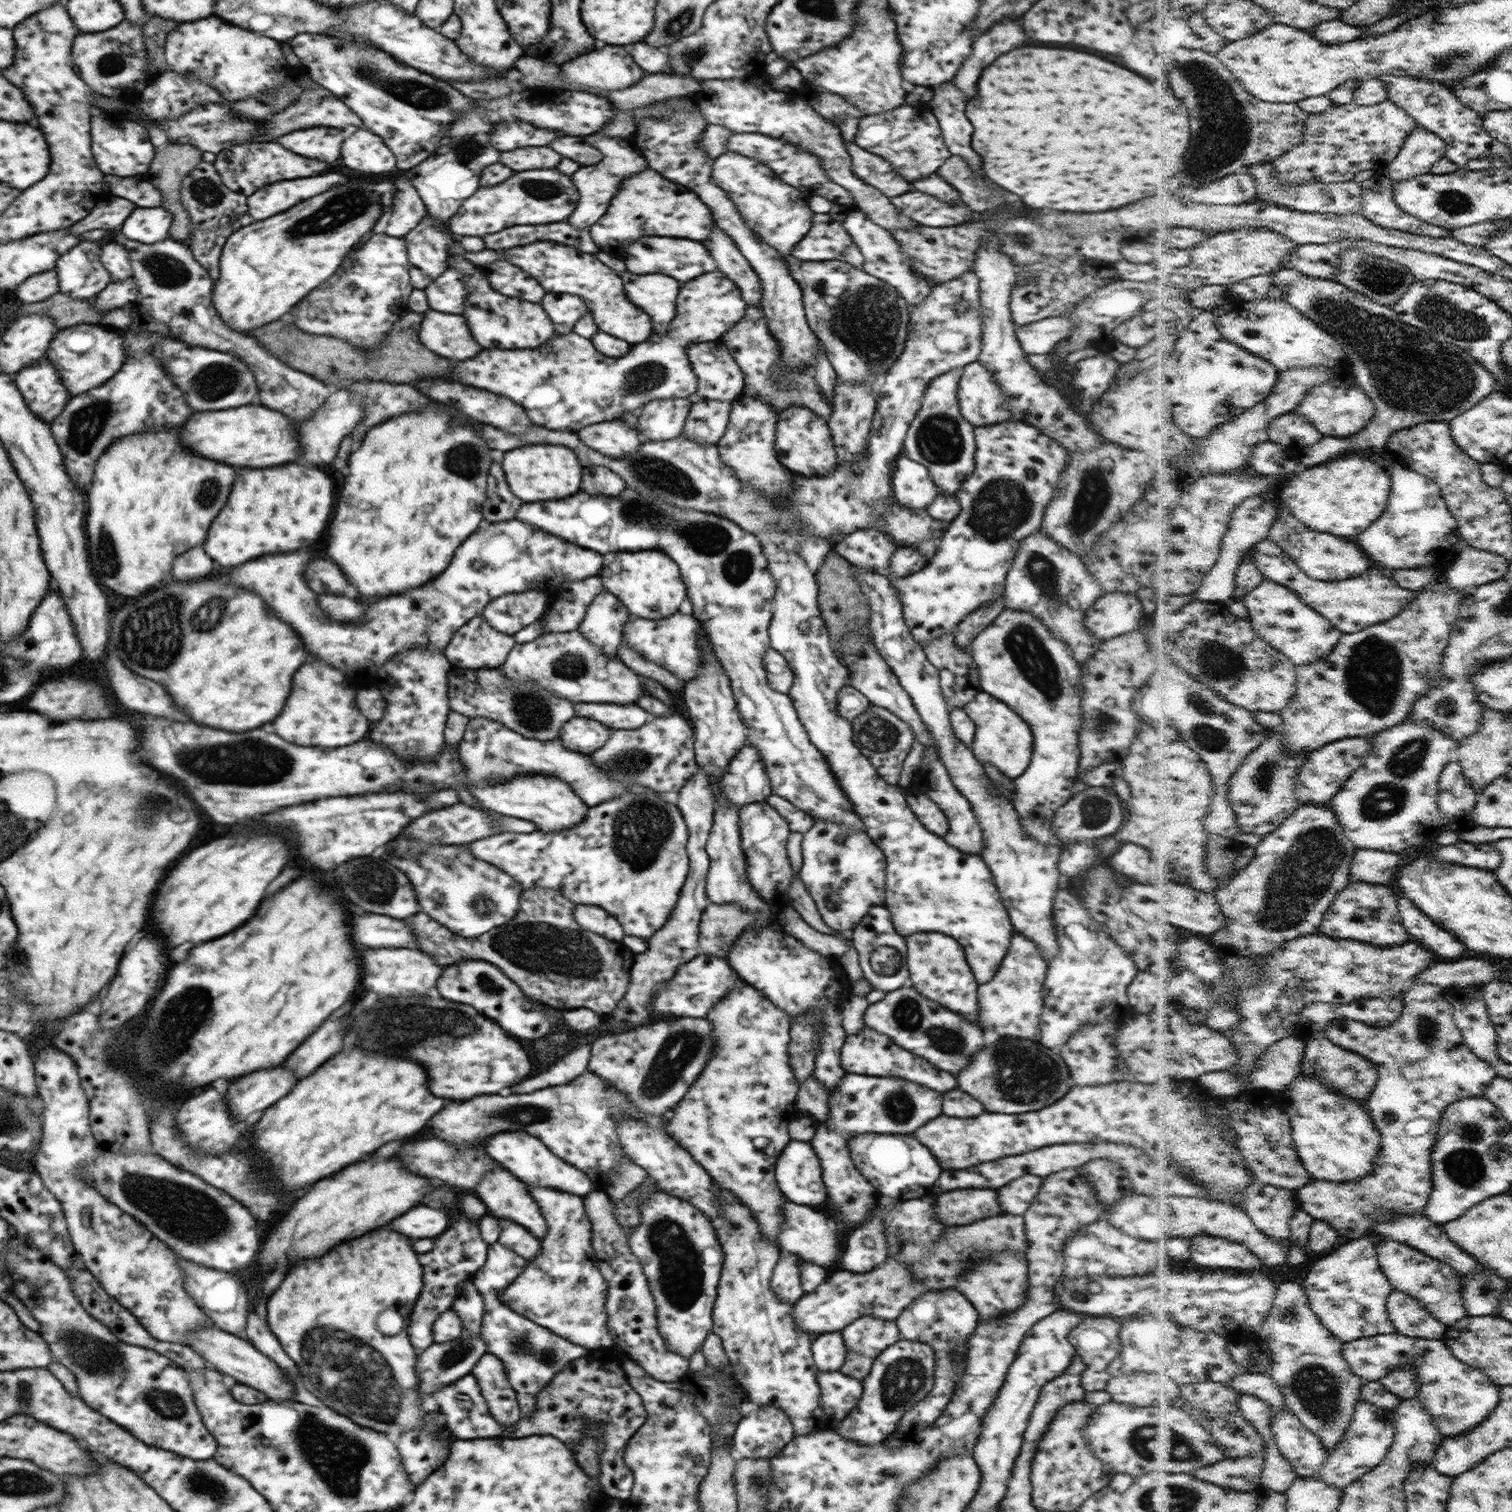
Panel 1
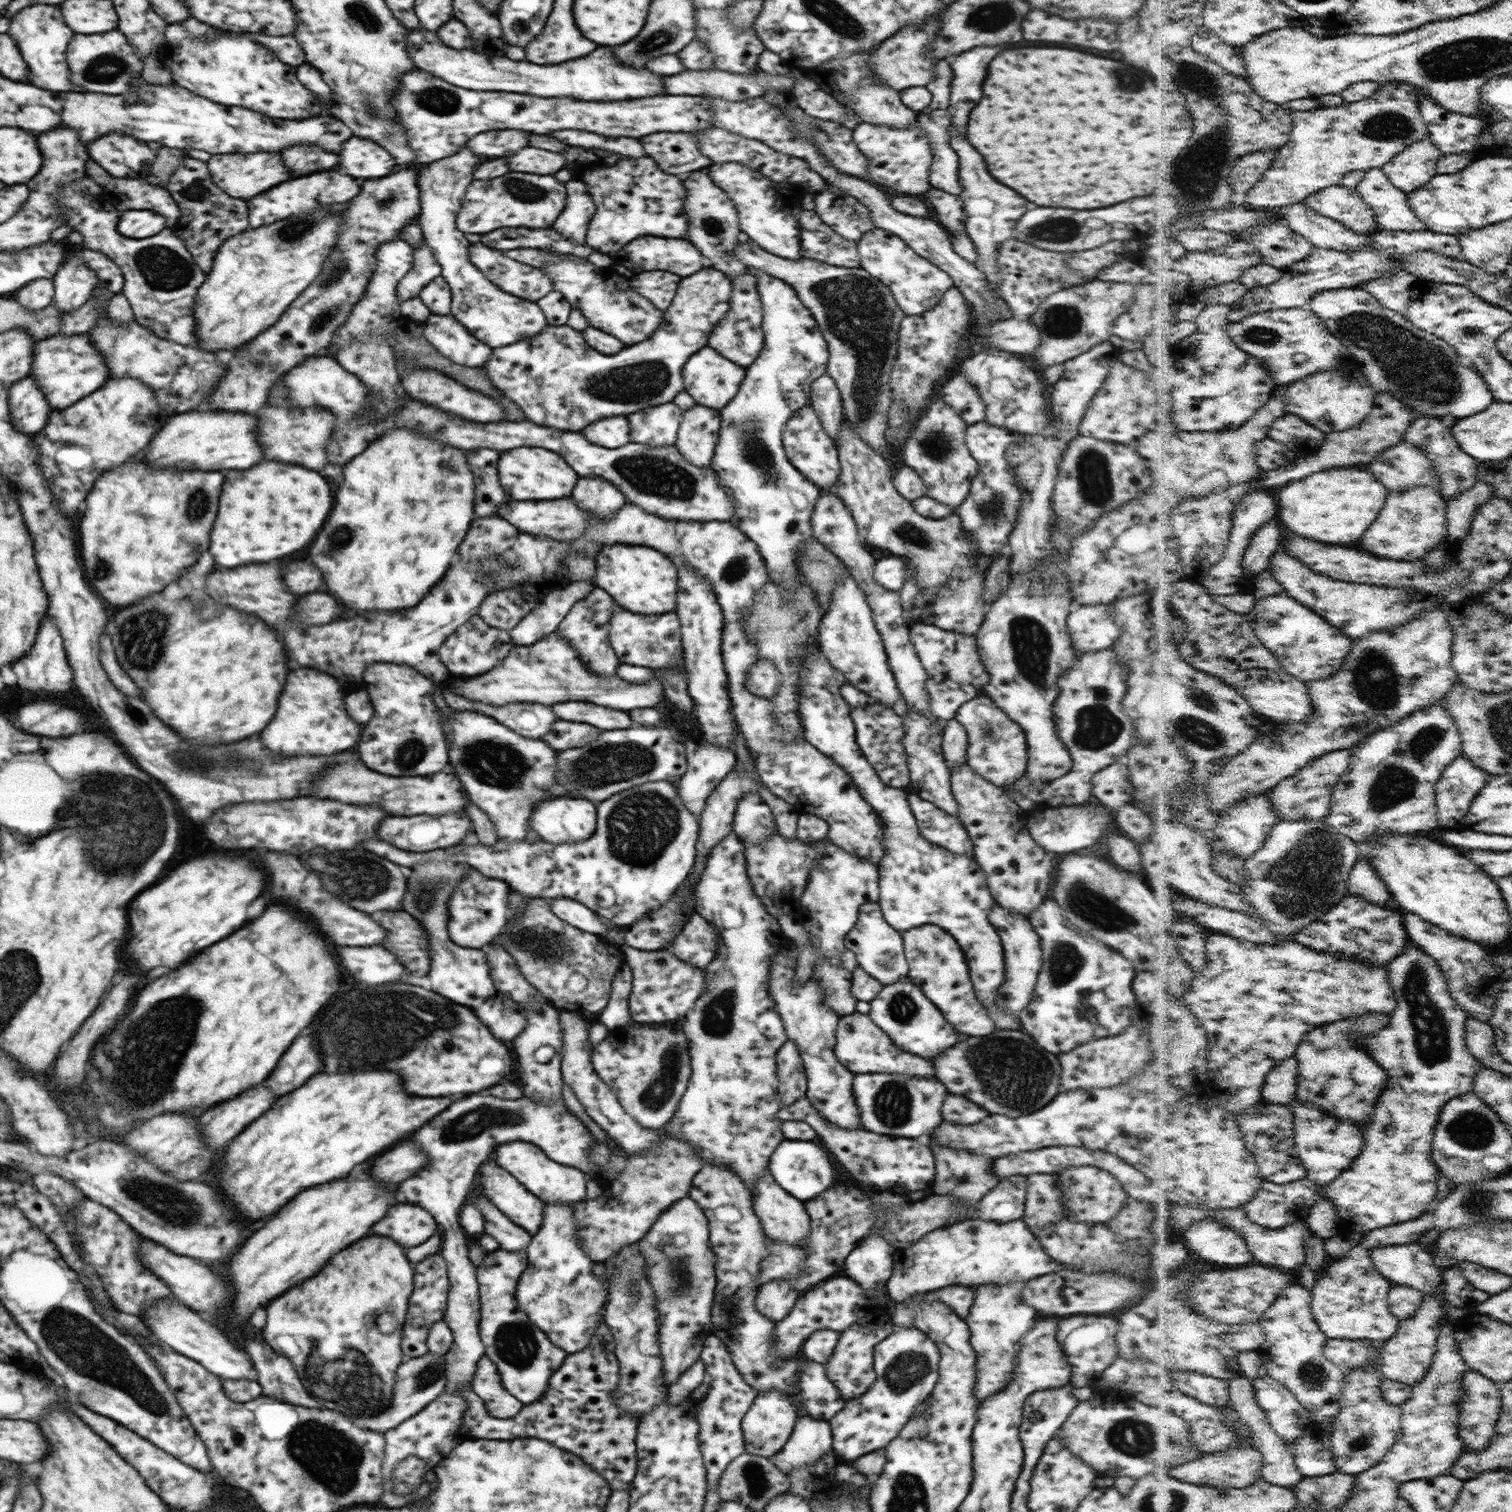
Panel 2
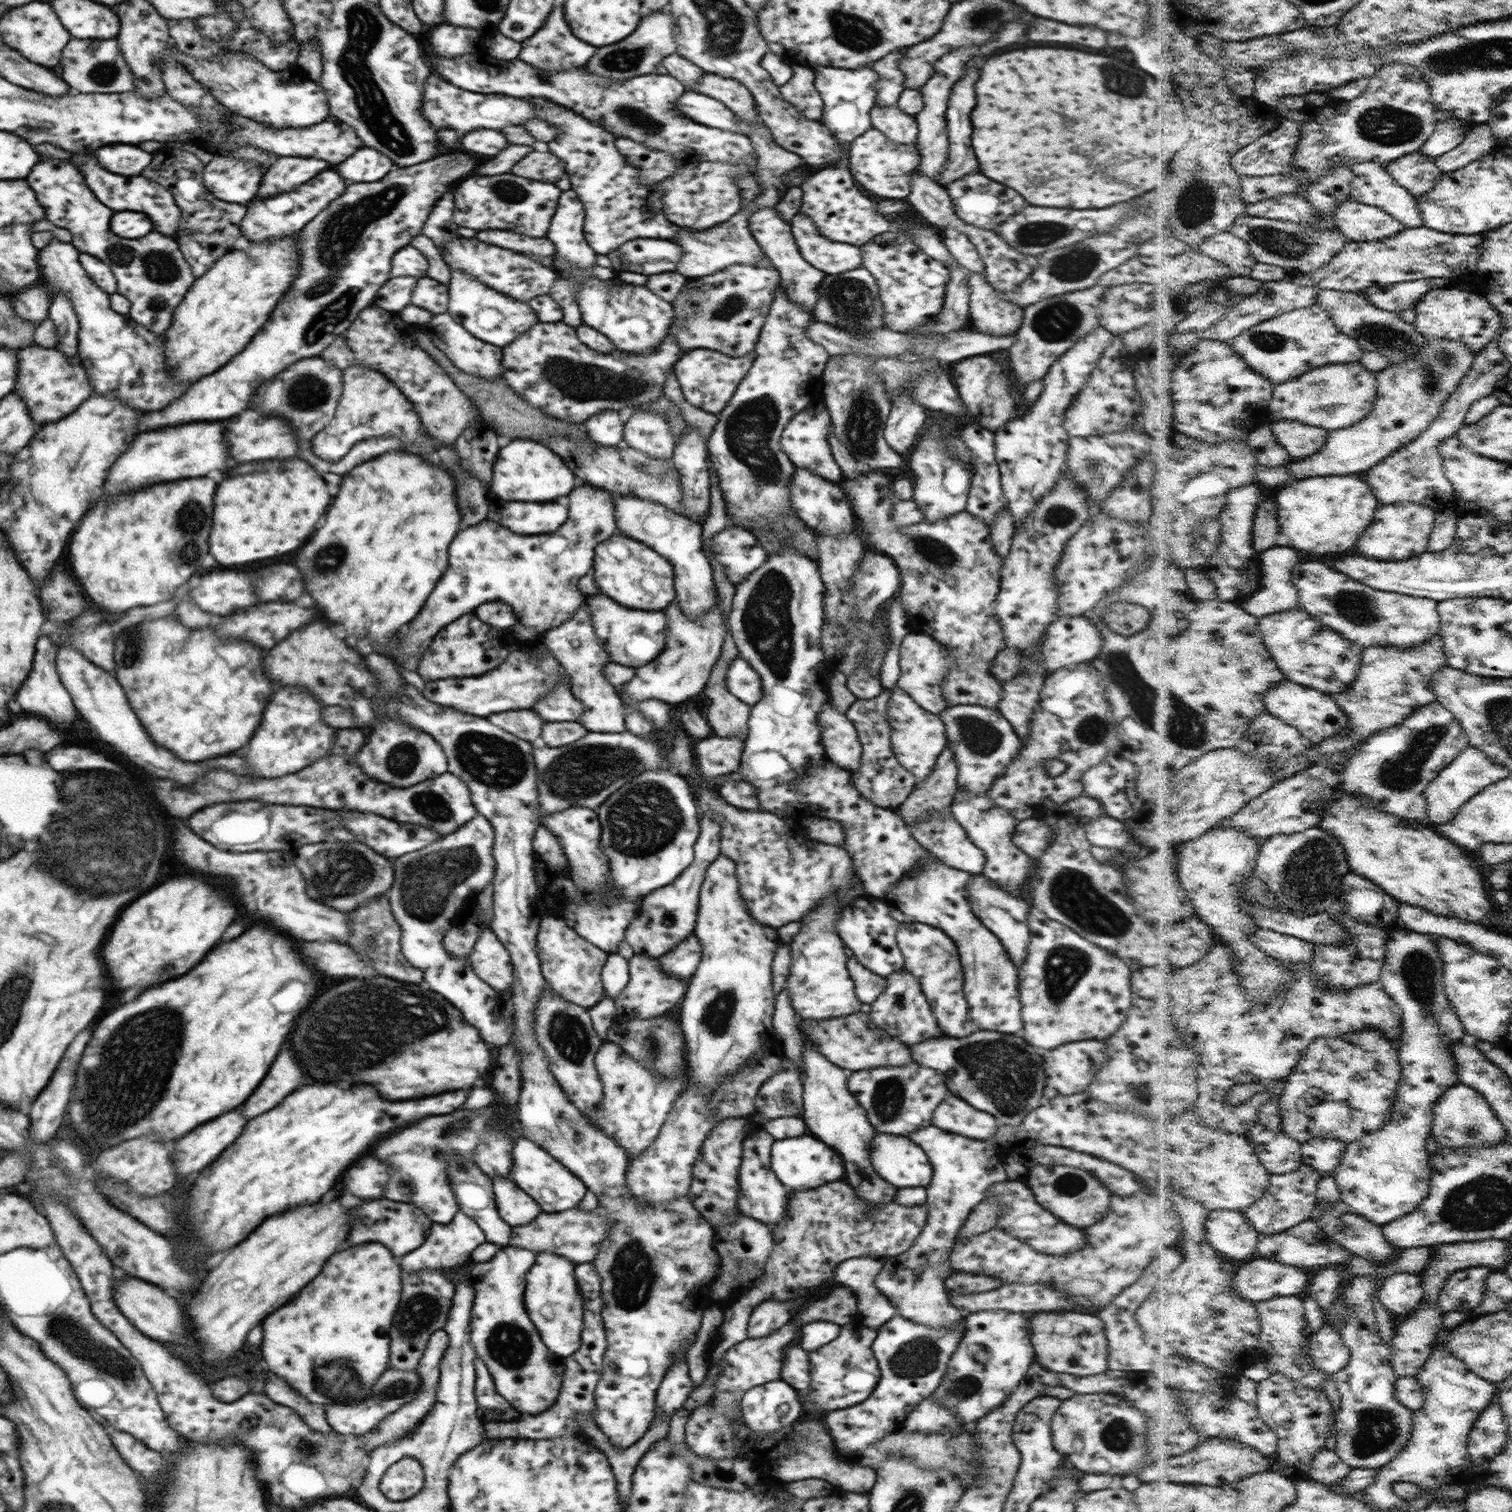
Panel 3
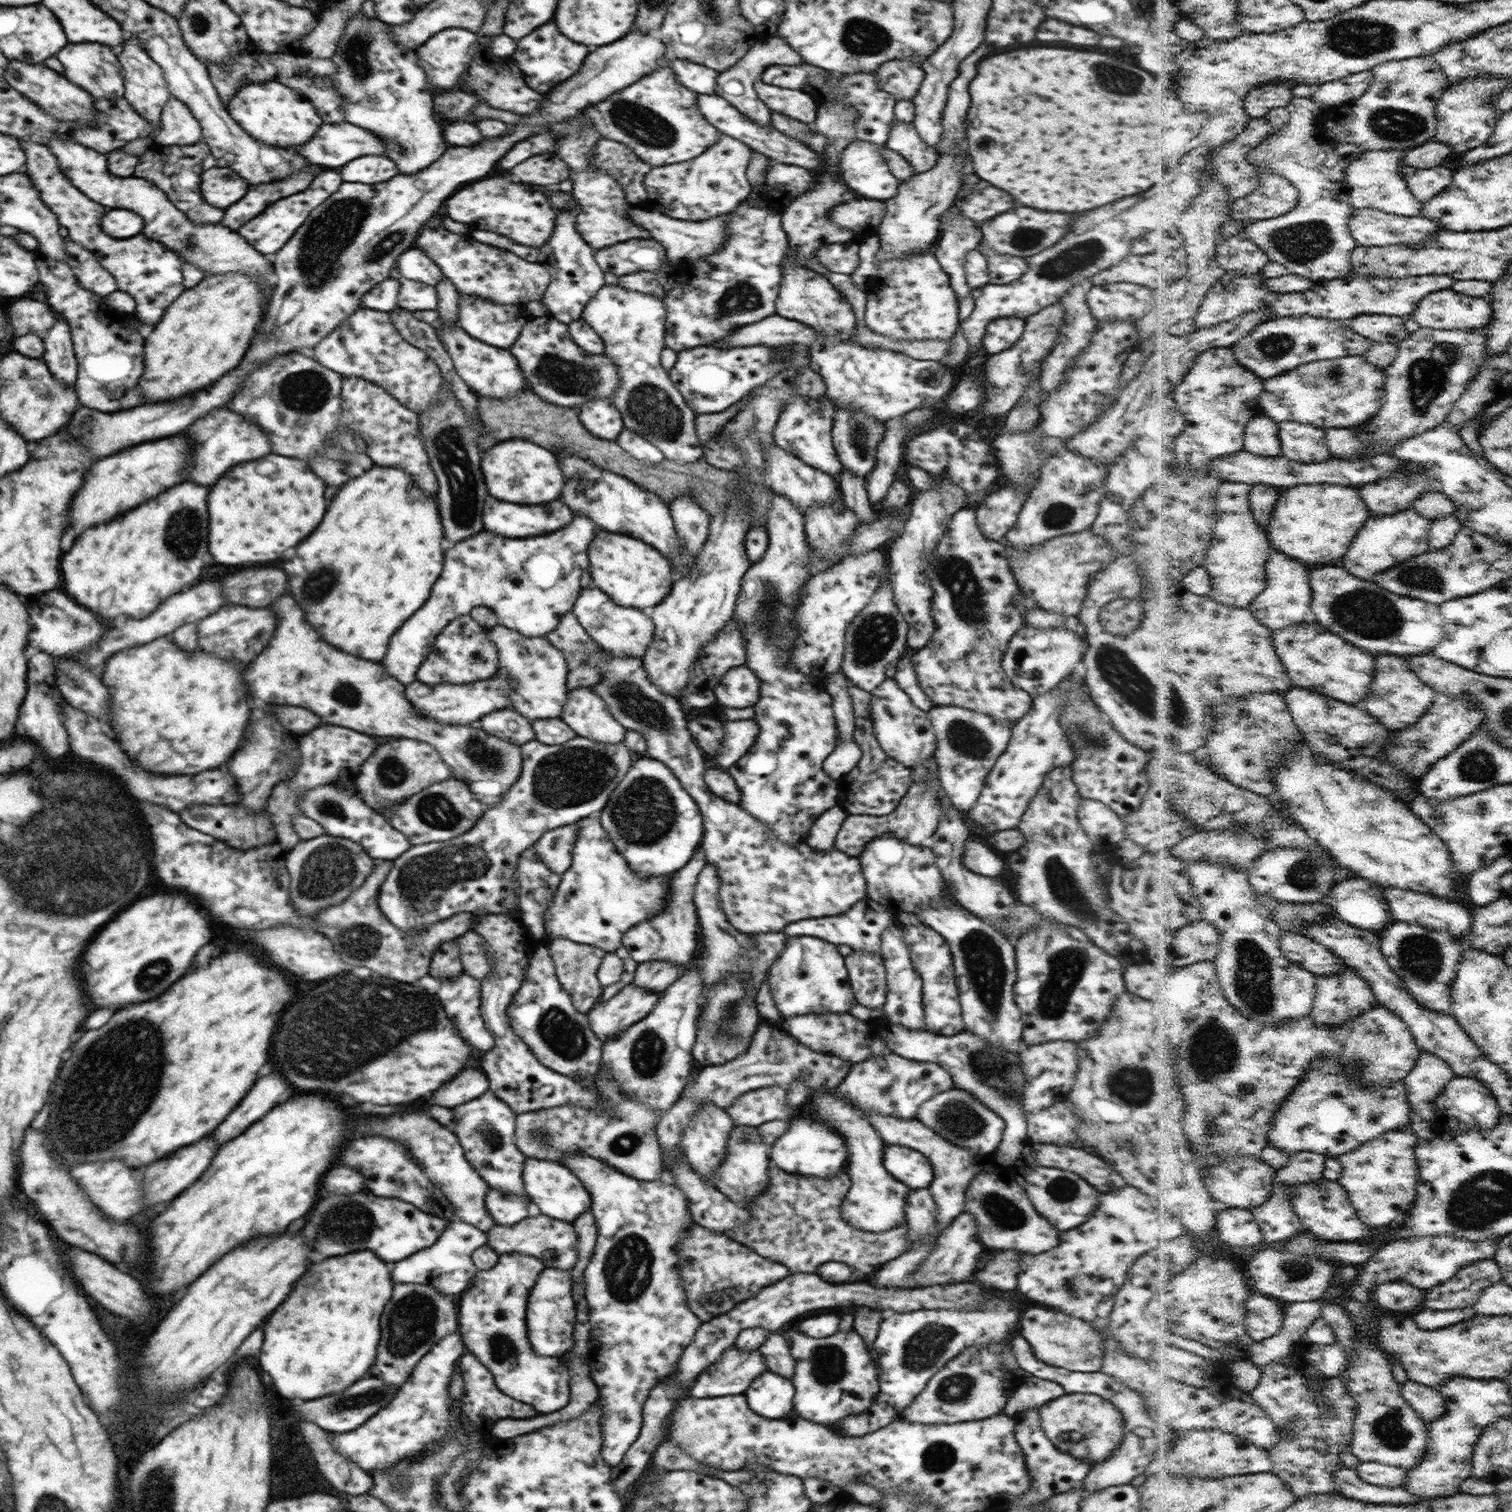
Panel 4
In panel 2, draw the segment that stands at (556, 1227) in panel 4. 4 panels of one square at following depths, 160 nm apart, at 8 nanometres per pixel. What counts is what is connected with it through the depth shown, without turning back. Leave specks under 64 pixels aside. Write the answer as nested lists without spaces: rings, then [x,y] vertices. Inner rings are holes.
[[[664,1133],[664,1146],[656,1150],[656,1154],[644,1154],[627,1157],[624,1170],[604,1189],[600,1198],[585,1199],[573,1206],[576,1216],[577,1237],[579,1245],[593,1262],[602,1263],[614,1256],[622,1247],[639,1241],[656,1223],[656,1219],[664,1213],[671,1204],[681,1198],[688,1197],[695,1174],[702,1168],[703,1162],[694,1154],[694,1150],[684,1142]]]

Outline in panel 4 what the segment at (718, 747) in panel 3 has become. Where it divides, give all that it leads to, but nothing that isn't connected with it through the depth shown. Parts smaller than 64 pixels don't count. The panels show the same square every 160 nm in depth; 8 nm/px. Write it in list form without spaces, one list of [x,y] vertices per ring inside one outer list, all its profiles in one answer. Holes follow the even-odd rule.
[[[754,719],[726,721],[724,739],[719,752],[707,757],[709,765],[721,770],[727,770],[735,765],[754,745],[760,727]]]

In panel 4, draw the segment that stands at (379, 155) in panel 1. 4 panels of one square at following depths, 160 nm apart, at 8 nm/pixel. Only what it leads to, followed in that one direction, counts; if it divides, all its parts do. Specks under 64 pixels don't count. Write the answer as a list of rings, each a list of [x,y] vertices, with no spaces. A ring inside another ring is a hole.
[[[364,156],[348,162],[342,170],[342,180],[346,182],[360,182],[361,184],[372,185],[387,182],[398,174],[396,164],[384,156]]]

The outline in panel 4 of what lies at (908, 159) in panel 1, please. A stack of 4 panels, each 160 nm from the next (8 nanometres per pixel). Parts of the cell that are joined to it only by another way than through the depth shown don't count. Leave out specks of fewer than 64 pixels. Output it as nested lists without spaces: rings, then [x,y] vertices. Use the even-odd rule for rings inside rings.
[[[854,140],[845,150],[840,152],[839,176],[859,198],[885,201],[898,194],[900,181],[888,168],[886,159],[880,153],[882,146],[867,141]]]

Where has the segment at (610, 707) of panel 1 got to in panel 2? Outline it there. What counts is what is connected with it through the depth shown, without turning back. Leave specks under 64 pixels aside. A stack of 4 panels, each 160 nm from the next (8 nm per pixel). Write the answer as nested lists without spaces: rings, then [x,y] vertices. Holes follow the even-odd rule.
[[[568,701],[551,705],[556,718],[568,722],[584,722],[605,730],[627,729],[636,726],[628,711],[608,710],[605,706],[593,702]]]

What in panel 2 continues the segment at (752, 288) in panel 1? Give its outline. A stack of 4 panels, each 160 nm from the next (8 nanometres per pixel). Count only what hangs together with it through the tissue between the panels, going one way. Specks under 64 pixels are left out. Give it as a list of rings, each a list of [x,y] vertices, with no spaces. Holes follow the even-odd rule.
[[[709,167],[689,172],[689,174],[691,175],[688,175],[688,178],[680,179],[688,190],[688,198],[684,198],[684,204],[686,204],[684,210],[688,212],[687,217],[690,224],[688,240],[694,242],[700,248],[700,252],[712,260],[710,265],[712,268],[718,269],[730,278],[754,272],[734,257],[734,247],[744,236],[739,227],[739,218],[733,200],[730,200],[728,194],[720,187],[716,187],[710,180]]]

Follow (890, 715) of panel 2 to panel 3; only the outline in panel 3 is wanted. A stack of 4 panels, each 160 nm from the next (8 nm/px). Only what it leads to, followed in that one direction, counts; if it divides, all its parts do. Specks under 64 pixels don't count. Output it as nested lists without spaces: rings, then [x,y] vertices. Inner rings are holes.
[[[884,688],[874,698],[857,698],[845,712],[845,715],[856,727],[863,749],[859,769],[851,773],[851,782],[856,790],[859,790],[859,793],[874,806],[893,810],[908,798],[913,787],[917,784],[917,778],[913,772],[906,770],[896,760],[892,750],[892,743],[890,743],[892,731],[887,719],[887,702],[890,695],[889,689]]]

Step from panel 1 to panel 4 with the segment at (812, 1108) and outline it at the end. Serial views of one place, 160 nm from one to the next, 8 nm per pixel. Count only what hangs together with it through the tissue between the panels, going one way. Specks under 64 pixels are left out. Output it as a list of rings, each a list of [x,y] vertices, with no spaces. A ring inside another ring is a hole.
[[[886,1146],[886,1170],[910,1188],[928,1188],[934,1176],[930,1164],[928,1158],[916,1150],[910,1150],[906,1146]]]

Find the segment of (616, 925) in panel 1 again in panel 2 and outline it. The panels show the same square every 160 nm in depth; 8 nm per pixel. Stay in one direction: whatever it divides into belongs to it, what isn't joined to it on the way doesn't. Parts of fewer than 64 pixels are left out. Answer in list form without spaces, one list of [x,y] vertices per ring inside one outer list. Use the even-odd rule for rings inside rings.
[[[558,897],[549,899],[551,911],[560,920],[584,930],[584,932],[606,936],[610,941],[620,945],[620,938],[610,927],[604,925],[598,914],[590,907],[584,906],[584,903],[572,900],[571,898]]]

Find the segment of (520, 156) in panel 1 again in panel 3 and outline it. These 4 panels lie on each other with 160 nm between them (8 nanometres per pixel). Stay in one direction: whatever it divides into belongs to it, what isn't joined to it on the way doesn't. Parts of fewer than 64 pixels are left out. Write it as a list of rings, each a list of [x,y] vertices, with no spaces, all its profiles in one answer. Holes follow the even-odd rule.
[[[532,152],[512,168],[512,174],[540,182],[556,182],[566,176],[566,170],[564,162],[560,162],[554,154]]]

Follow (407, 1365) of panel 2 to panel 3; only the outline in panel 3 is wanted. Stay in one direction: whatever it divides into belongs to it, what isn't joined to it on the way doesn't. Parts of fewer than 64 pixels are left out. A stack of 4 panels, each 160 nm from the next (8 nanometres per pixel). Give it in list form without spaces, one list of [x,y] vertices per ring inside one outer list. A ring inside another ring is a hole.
[[[388,1369],[380,1375],[378,1382],[372,1385],[371,1395],[358,1402],[358,1404],[348,1404],[348,1406],[324,1406],[326,1420],[328,1424],[336,1430],[338,1434],[363,1434],[378,1428],[379,1424],[390,1414],[395,1413],[402,1405],[406,1405],[415,1399],[416,1393],[420,1388],[421,1380],[417,1369],[415,1370],[394,1370]]]

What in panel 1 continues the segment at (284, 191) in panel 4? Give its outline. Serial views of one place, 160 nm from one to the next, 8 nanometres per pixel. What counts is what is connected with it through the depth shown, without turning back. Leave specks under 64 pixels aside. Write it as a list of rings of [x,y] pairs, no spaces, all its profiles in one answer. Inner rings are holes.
[[[306,128],[306,130],[294,130],[276,142],[282,146],[288,146],[288,150],[306,156],[316,158],[322,162],[332,164],[340,158],[340,146],[344,142],[346,134],[342,130],[334,128]]]

